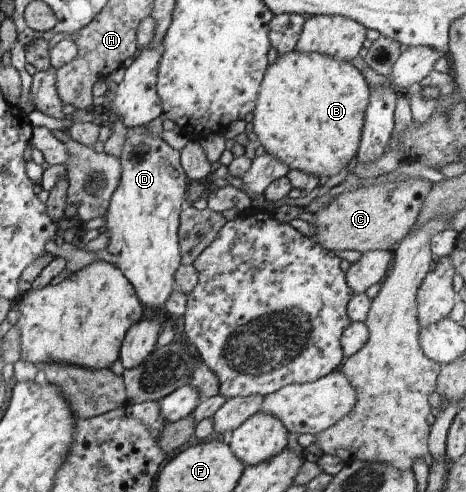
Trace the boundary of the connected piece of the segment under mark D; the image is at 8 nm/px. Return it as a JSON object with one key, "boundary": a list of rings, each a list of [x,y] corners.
{"boundary":[[[142,126],[127,130],[119,160],[123,169],[120,185],[112,196],[103,223],[108,228],[109,246],[96,254],[101,261],[116,266],[124,274],[146,311],[166,313],[165,305],[175,290],[175,275],[181,266],[179,214],[187,198],[188,184],[187,175],[181,166],[181,152],[169,146],[162,137],[148,135],[145,126]]]}

